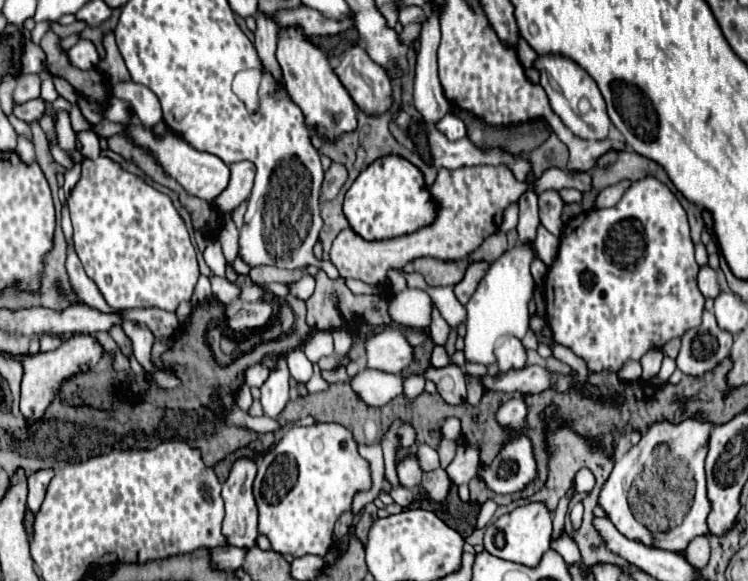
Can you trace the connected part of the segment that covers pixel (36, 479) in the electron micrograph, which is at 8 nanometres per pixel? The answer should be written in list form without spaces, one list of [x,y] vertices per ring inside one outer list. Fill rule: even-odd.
[[[43,469],[43,471],[35,471],[29,475],[29,499],[27,499],[27,507],[37,513],[37,509],[41,507],[43,499],[45,499],[45,491],[47,485],[51,481],[55,473],[51,469]]]

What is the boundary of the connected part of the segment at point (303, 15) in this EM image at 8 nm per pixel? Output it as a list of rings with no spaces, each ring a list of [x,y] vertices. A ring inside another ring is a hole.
[[[299,7],[299,9],[289,9],[289,11],[281,11],[281,13],[273,13],[275,21],[279,23],[279,27],[287,27],[287,25],[301,25],[303,31],[309,37],[321,37],[321,35],[337,35],[347,31],[349,27],[355,27],[355,13],[349,11],[347,17],[343,19],[329,19],[323,17],[319,11],[311,9],[311,7]]]

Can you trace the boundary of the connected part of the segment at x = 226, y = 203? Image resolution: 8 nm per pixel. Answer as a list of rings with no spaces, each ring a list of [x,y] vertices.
[[[251,161],[231,163],[229,169],[231,169],[231,185],[219,195],[219,201],[215,201],[223,217],[229,217],[229,211],[233,211],[237,205],[249,199],[255,181],[255,165]]]

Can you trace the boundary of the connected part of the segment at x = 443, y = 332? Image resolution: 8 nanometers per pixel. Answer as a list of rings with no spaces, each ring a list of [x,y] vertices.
[[[433,305],[431,325],[429,325],[429,335],[431,335],[431,339],[433,339],[437,345],[445,345],[445,341],[447,341],[447,337],[449,337],[449,331],[451,331],[451,327],[449,327],[447,321],[441,317],[439,309]]]

